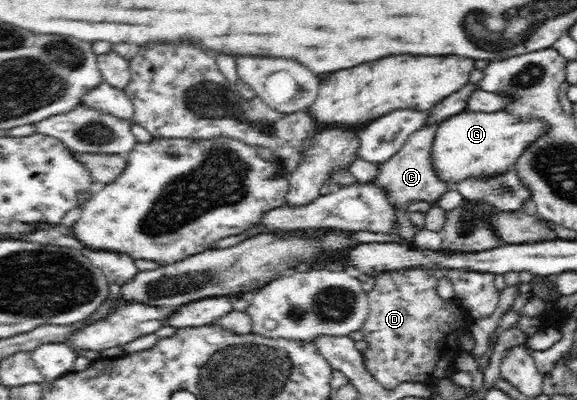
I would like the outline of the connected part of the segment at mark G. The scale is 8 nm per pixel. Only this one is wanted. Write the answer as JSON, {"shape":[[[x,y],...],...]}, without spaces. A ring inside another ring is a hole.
{"shape":[[[503,111],[470,112],[453,116],[438,125],[431,147],[432,167],[437,179],[451,188],[464,181],[491,179],[514,170],[520,154],[547,127],[539,121],[519,121]]]}

